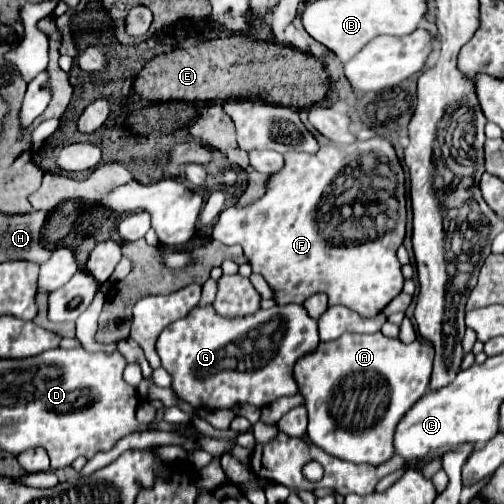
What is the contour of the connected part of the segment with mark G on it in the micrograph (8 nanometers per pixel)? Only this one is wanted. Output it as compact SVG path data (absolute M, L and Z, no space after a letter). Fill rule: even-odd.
M205 305L205 307L195 307L187 317L181 317L177 319L175 323L171 323L169 327L165 327L165 331L159 335L157 339L157 355L161 357L161 365L169 371L169 375L173 377L173 391L187 403L191 403L195 409L231 409L235 405L255 405L255 407L267 407L271 405L273 401L281 399L281 397L291 397L291 395L297 395L299 393L299 387L297 387L297 381L293 379L293 367L297 363L297 359L313 353L317 349L317 343L319 343L319 335L317 335L317 321L311 319L305 311L303 305L285 305L285 307L271 307L271 309L263 309L263 311L257 311L253 315L247 315L247 317L221 317L213 311L213 305ZM231 345L235 347L237 351L237 357L227 357L227 349L231 349Z

